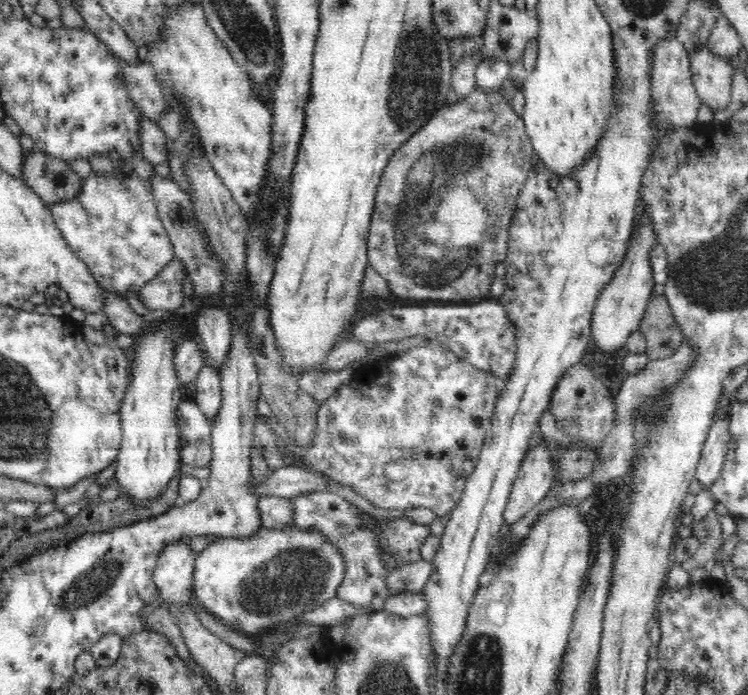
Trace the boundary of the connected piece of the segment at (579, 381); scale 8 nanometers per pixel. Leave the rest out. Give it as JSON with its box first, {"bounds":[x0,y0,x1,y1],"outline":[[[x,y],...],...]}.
{"bounds":[549,363,615,450],"outline":[[[581,363],[572,366],[555,387],[549,410],[554,415],[557,426],[563,433],[576,440],[586,440],[592,450],[603,445],[605,436],[615,427],[615,397],[600,379],[593,368]]]}

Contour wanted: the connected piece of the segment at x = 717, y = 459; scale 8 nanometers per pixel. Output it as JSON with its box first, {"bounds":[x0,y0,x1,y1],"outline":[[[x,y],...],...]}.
{"bounds":[695,411,729,488],"outline":[[[727,411],[725,419],[722,421],[717,421],[714,414],[714,422],[710,426],[710,432],[702,448],[702,456],[695,473],[695,479],[699,480],[706,488],[712,486],[714,481],[720,477],[724,460],[729,451],[728,420],[729,412]]]}

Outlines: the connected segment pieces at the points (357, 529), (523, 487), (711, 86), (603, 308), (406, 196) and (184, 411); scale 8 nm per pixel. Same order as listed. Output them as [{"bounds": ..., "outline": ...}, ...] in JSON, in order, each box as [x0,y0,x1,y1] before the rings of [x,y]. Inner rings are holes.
[{"bounds":[289,491,430,613],"outline":[[[314,491],[289,498],[289,501],[294,509],[293,517],[296,526],[301,529],[320,531],[342,553],[345,578],[344,582],[338,586],[336,597],[348,604],[367,608],[367,611],[372,613],[384,611],[386,599],[389,599],[390,595],[394,595],[386,588],[388,574],[398,567],[422,560],[420,545],[430,534],[430,527],[413,522],[410,517],[398,517],[386,522],[377,520],[346,501],[338,493],[330,491]],[[366,515],[368,518],[365,518]],[[370,519],[372,522],[367,524]],[[372,523],[374,526],[371,526]],[[384,549],[394,553],[392,564],[385,564],[379,559]]]},{"bounds":[503,442,554,524],"outline":[[[543,442],[526,453],[518,477],[514,481],[509,501],[506,503],[503,519],[506,524],[518,522],[532,510],[551,490],[554,478],[552,456]]]},{"bounds":[688,44,732,112],"outline":[[[707,44],[688,53],[691,80],[700,104],[707,104],[713,112],[726,108],[731,97],[732,65],[728,60],[714,55]]]},{"bounds":[591,217,657,355],"outline":[[[650,217],[638,220],[637,230],[632,232],[625,259],[617,268],[613,279],[602,289],[594,306],[591,334],[598,354],[609,355],[626,346],[628,336],[638,329],[648,303],[653,297],[654,273],[650,267],[650,250],[657,245],[654,227],[650,227]]]},{"bounds":[367,86,534,303],"outline":[[[478,86],[474,87],[474,90],[471,90],[466,96],[458,98],[454,104],[446,105],[437,111],[424,127],[418,129],[418,132],[397,148],[389,160],[389,164],[386,165],[385,171],[381,174],[367,238],[369,264],[383,279],[386,279],[394,296],[404,300],[416,300],[416,302],[432,300],[436,303],[464,303],[492,298],[489,290],[496,277],[494,274],[496,263],[504,262],[508,252],[509,224],[517,207],[522,185],[532,168],[532,152],[534,152],[534,148],[526,133],[525,122],[511,107],[510,97],[504,98],[498,90],[484,91]]]},{"bounds":[177,397,212,443],"outline":[[[184,397],[178,406],[177,417],[183,443],[198,443],[210,438],[212,432],[210,420],[200,411],[194,401],[189,401]]]}]

